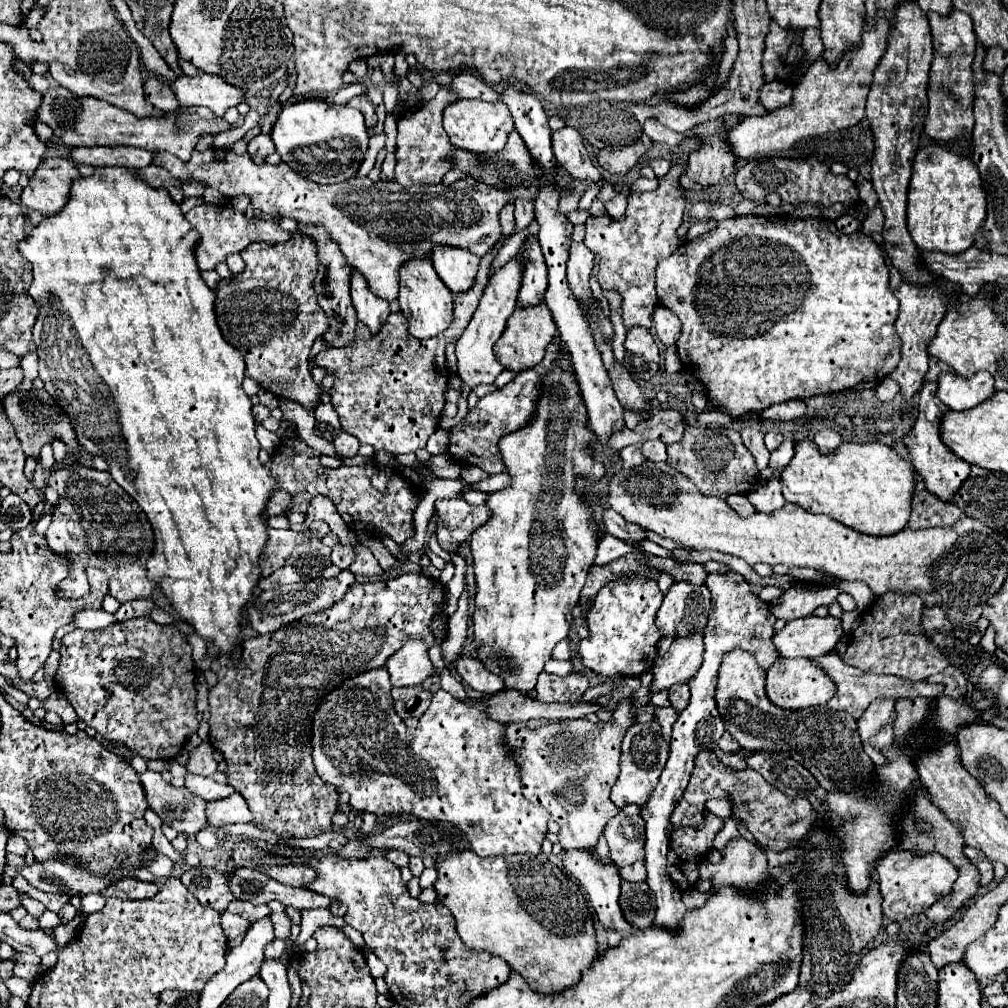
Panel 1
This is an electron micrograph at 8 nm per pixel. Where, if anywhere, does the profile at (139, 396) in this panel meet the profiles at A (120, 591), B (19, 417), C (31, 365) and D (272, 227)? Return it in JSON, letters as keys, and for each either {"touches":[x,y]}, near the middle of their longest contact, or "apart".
{"A":{"touches":[146,518]},"B":{"touches":[66,414]},"C":{"touches":[38,362]},"D":{"touches":[197,244]}}

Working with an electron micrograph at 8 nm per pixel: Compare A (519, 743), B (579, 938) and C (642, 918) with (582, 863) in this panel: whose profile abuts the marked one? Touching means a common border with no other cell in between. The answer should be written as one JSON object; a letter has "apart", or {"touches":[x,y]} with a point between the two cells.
{"A":{"touches":[577,847]},"B":{"touches":[582,890]},"C":{"touches":[621,908]}}

